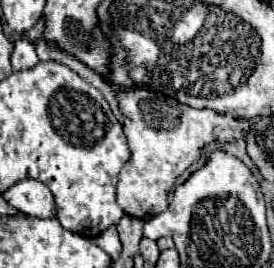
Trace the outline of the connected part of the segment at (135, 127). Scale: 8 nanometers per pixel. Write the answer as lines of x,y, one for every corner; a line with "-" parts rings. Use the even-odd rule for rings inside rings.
150,90
120,92
120,106
124,114
124,134
128,138
132,158
124,164
118,176
118,204
134,218
150,218
168,208
168,194
184,170
198,158
202,148
214,142
236,142
246,138
252,122
248,118
234,118
214,110
196,110
186,104
154,96

